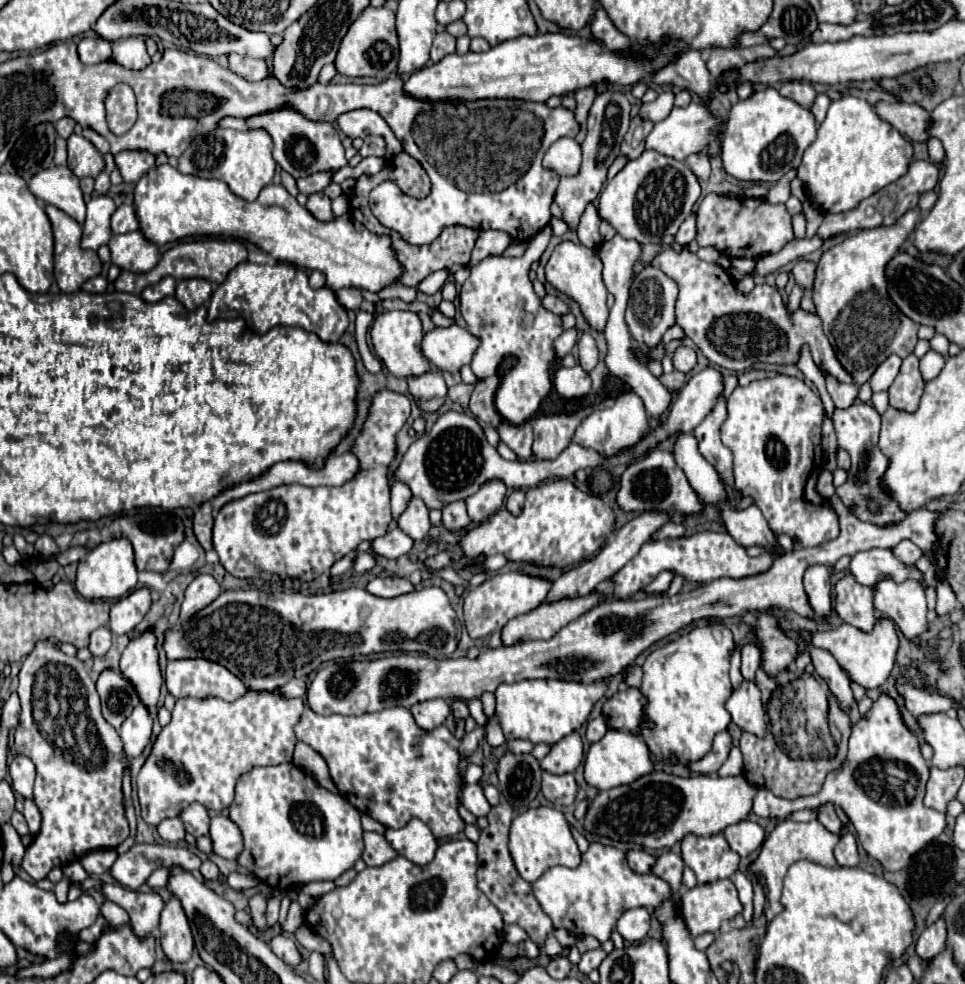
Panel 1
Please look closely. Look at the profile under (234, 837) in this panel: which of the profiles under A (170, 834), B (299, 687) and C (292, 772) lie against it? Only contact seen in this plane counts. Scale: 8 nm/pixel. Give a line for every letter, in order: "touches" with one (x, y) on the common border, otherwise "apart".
A: apart
B: apart
C: touches (240, 831)

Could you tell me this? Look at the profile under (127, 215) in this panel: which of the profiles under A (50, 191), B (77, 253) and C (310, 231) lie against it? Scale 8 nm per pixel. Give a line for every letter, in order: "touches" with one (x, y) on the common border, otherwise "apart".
A: apart
B: apart
C: touches (136, 214)

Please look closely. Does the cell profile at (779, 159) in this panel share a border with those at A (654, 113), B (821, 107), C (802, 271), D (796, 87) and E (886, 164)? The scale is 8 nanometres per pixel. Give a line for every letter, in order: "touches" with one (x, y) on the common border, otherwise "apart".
A: apart
B: touches (812, 117)
C: apart
D: touches (792, 100)
E: touches (807, 147)

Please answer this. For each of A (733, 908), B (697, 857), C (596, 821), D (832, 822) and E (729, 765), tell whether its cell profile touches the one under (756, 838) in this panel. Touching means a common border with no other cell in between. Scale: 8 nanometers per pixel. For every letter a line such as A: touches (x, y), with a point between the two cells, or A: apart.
A: apart
B: touches (729, 846)
C: touches (733, 824)
D: apart
E: apart

